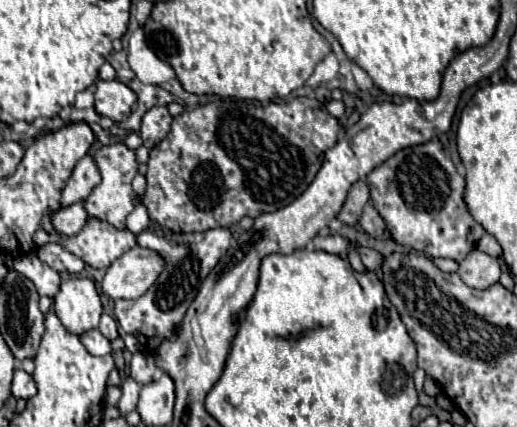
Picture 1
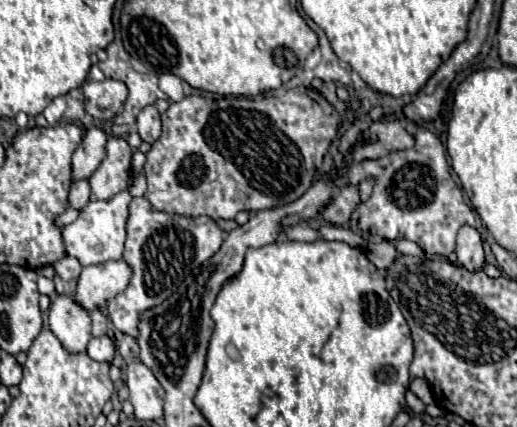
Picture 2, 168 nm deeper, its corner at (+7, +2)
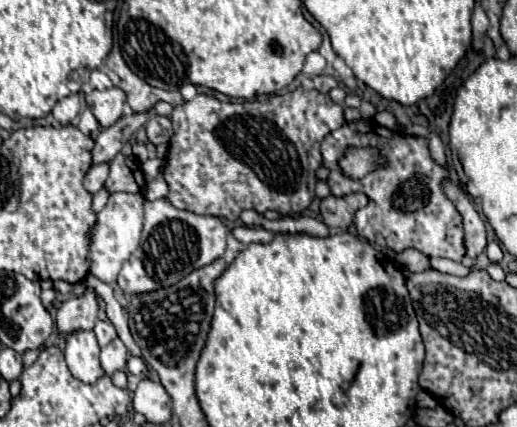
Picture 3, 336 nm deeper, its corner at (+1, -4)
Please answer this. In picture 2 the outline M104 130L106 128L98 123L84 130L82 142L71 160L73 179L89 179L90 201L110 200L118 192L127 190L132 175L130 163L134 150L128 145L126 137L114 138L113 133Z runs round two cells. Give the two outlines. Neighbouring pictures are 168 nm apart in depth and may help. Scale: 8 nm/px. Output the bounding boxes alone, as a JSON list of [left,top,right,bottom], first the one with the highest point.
[[71,123,109,179],[89,133,134,201]]

